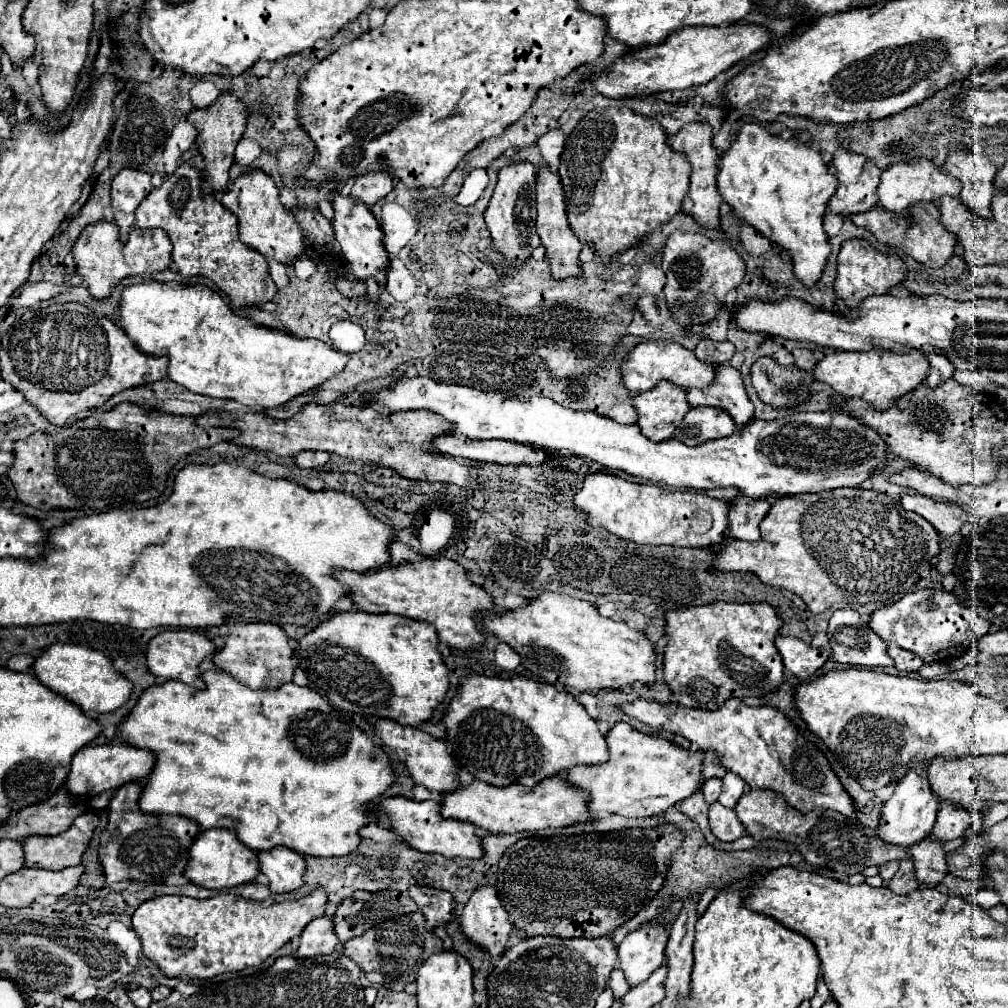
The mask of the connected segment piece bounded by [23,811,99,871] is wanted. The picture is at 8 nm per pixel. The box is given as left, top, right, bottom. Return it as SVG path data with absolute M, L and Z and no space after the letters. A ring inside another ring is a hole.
M83 813L75 823L53 837L27 837L23 839L25 867L39 867L59 871L69 865L79 865L81 855L97 827L99 819L95 813Z

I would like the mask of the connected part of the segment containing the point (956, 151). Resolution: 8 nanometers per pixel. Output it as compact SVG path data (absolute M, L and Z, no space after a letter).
M955 143L949 145L949 157L945 161L947 171L961 179L963 203L981 219L991 219L991 197L995 195L995 173L997 167L983 155L967 153Z

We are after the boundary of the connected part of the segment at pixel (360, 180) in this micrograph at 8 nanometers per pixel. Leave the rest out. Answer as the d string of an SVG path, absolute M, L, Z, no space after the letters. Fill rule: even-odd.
M383 169L383 171L371 171L365 175L359 175L355 179L355 187L351 189L351 195L359 197L367 205L375 205L391 189L393 189L393 179L387 173L387 169Z

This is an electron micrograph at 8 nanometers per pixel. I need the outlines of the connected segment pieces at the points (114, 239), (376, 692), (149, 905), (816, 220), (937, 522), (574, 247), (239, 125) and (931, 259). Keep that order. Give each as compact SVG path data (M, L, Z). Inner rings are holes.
M97 221L87 225L77 237L71 253L77 265L77 273L83 277L87 289L95 299L111 295L115 283L129 275L155 273L169 267L171 261L171 239L163 229L131 229L131 243L121 243L119 227L115 221Z
M343 611L343 613L333 613L327 621L319 623L315 629L311 629L307 635L303 635L297 641L297 667L301 667L307 675L307 679L313 683L313 687L321 693L321 695L329 695L331 705L335 705L337 709L343 711L351 711L351 713L359 713L359 715L367 715L367 717L381 717L381 719L393 719L401 725L419 725L423 721L427 721L433 713L433 709L441 703L441 699L447 693L449 687L449 677L447 677L447 667L437 651L437 633L429 623L423 621L413 621L401 615L371 615L371 613L363 613L363 611Z
M323 887L311 891L297 901L283 901L265 907L259 901L245 899L241 895L231 897L231 893L219 893L211 899L193 899L179 895L161 895L149 899L137 907L133 913L133 929L141 937L143 953L161 967L161 971L169 977L191 977L191 979L209 979L219 973L238 972L245 967L255 967L273 955L279 947L283 947L289 939L301 935L307 923L325 913L327 893Z
M747 123L719 159L717 187L737 217L763 233L773 245L791 251L795 275L805 285L819 281L831 253L827 233L823 231L823 215L837 187L837 177L819 151L799 137L783 139L757 123Z
M917 493L901 495L901 505L907 511L915 511L921 517L925 517L941 535L953 535L965 523L971 521L971 515L965 513L959 505L947 501L935 501L931 497L917 495Z
M547 165L539 167L537 171L537 233L541 243L547 249L547 259L551 265L551 273L555 279L563 279L569 275L579 273L579 253L583 243L575 237L575 231L569 227L567 221L567 205L565 205L565 191L559 179L559 173L553 173Z
M221 93L219 99L205 107L205 109L193 109L187 119L197 127L197 147L201 151L201 155L205 157L205 183L203 183L203 191L211 193L211 191L225 191L227 189L227 181L229 181L229 169L235 161L235 145L241 139L245 125L247 125L247 105L235 97L233 93Z
M917 203L917 205L911 205L907 215L903 219L897 219L893 215L893 211L887 211L879 205L875 205L871 211L865 211L865 213L855 213L849 217L855 225L859 227L865 227L867 231L871 231L881 243L887 243L887 245L895 245L899 249L903 249L907 255L911 255L915 261L919 263L925 263L929 267L941 267L953 253L953 247L957 243L955 235L949 233L941 221L939 221L939 209L935 203Z

